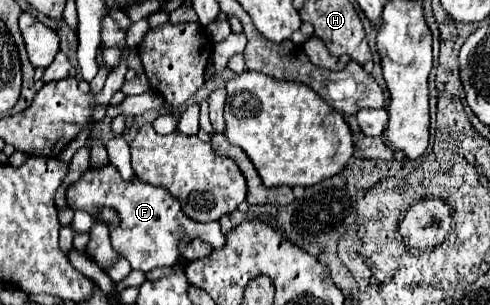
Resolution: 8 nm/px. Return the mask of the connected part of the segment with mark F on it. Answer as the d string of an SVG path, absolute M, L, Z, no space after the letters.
M105 166L99 170L87 170L81 180L69 186L67 204L73 210L87 210L91 216L97 214L99 206L111 206L119 212L121 224L111 230L113 250L117 250L125 260L129 260L133 270L151 272L159 266L173 266L179 258L179 240L181 238L201 238L207 240L215 250L223 248L227 242L227 234L221 232L219 222L193 222L187 218L179 206L179 202L169 196L159 186L147 184L139 178L133 182L125 182L117 168Z

